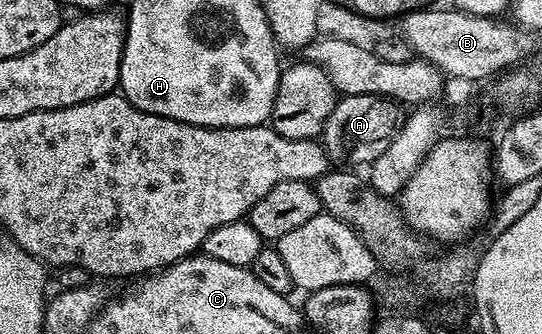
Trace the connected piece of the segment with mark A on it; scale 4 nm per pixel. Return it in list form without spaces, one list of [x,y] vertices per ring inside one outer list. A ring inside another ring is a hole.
[[[346,95],[336,100],[336,107],[324,122],[322,142],[329,160],[340,165],[371,165],[388,148],[402,122],[402,107],[395,99],[382,95]]]

